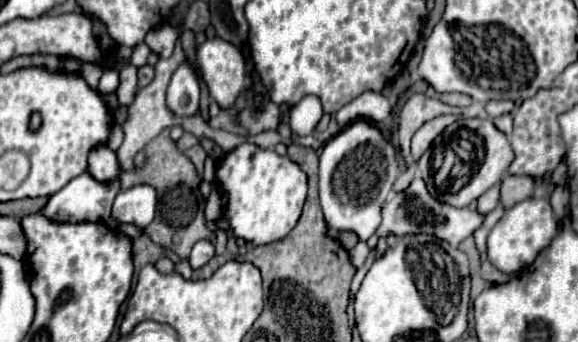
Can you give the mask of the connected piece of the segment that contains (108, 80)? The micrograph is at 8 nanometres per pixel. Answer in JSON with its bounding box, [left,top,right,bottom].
[98,70,120,94]

